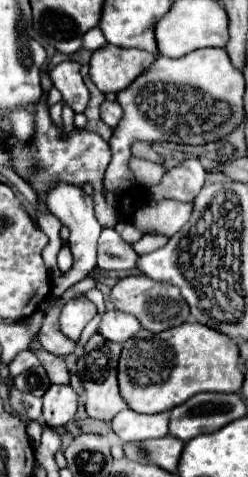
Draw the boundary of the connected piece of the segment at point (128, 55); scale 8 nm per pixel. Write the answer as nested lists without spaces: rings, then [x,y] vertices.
[[[106,45],[90,59],[90,77],[102,93],[124,91],[154,61],[154,55],[142,49],[122,49]]]

